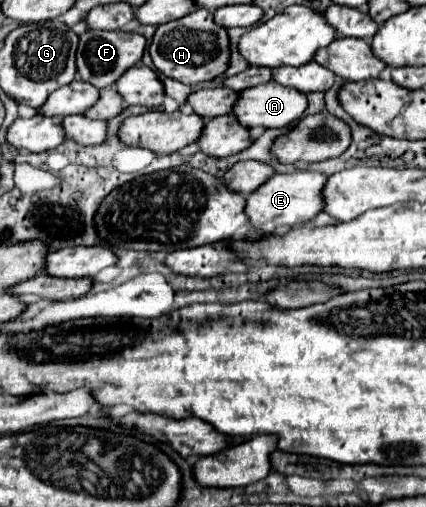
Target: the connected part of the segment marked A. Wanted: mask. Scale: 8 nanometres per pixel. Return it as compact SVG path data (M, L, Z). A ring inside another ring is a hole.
M272 80L242 90L242 98L236 102L232 112L248 128L286 128L294 120L300 120L306 108L306 94Z

